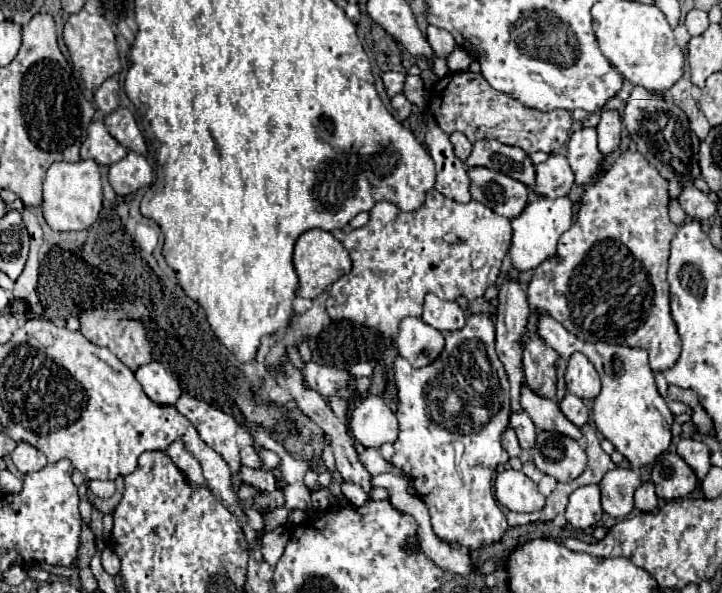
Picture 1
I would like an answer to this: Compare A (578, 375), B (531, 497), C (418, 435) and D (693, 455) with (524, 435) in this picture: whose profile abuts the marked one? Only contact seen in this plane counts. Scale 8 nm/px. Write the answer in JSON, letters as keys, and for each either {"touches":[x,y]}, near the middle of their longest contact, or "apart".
{"A":"apart","B":"apart","C":{"touches":[508,418]},"D":"apart"}

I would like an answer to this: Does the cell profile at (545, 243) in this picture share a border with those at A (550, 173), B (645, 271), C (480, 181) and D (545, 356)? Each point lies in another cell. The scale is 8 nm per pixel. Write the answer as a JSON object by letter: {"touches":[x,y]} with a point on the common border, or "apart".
{"A":{"touches":[549,198]},"B":{"touches":[556,247]},"C":{"touches":[523,209]},"D":"apart"}

